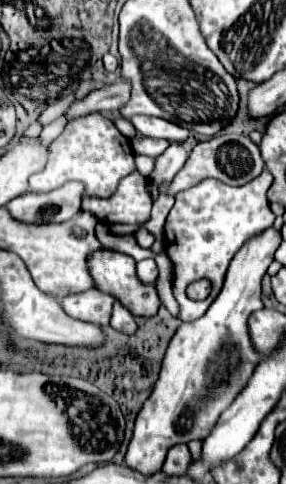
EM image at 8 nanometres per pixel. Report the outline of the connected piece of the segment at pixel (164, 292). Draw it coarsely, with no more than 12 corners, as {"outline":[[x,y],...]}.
{"outline":[[155,258],[159,276],[155,282],[161,304],[175,316],[179,306],[171,292],[169,258]]}

